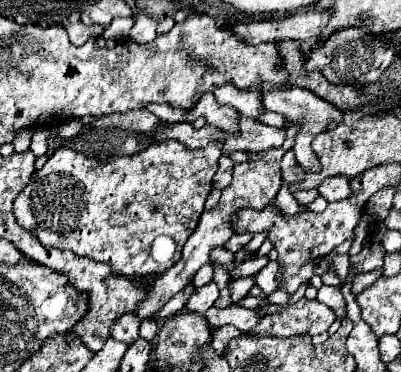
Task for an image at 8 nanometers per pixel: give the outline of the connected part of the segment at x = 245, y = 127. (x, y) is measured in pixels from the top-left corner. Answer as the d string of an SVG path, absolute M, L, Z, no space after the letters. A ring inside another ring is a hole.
M241 116L237 132L230 133L221 130L221 135L217 135L217 139L213 140L219 140L225 145L225 149L223 149L225 155L229 155L231 151L237 151L237 149L259 153L259 151L266 151L271 147L281 147L281 143L285 141L285 131Z

